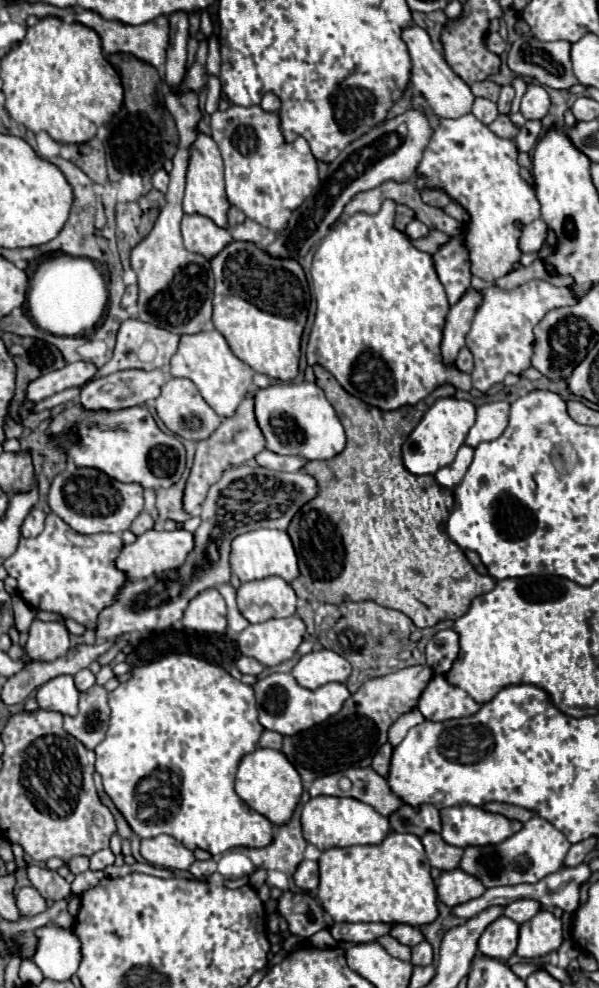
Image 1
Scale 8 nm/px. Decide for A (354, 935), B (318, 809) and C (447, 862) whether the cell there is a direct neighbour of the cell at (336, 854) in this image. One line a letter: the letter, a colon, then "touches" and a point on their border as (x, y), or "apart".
A: touches (362, 922)
B: touches (358, 844)
C: touches (425, 851)

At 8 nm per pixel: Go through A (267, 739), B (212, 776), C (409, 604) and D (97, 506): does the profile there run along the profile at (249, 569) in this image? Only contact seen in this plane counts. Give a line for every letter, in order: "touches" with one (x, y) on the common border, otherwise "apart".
A: apart
B: apart
C: touches (295, 555)
D: apart

